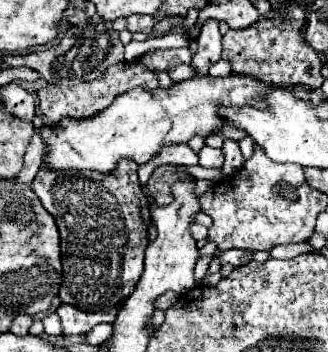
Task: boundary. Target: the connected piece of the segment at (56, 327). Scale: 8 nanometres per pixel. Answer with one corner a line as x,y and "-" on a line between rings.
44,317
42,319
44,323
44,329
46,329
46,335
62,335
62,325
60,325
60,319
58,317

